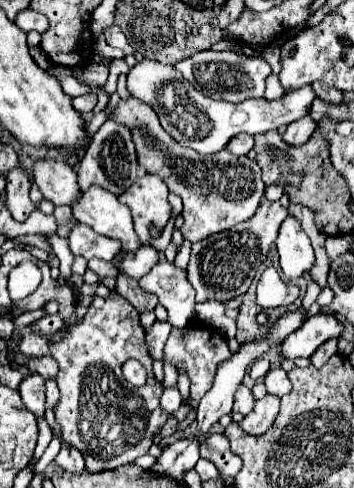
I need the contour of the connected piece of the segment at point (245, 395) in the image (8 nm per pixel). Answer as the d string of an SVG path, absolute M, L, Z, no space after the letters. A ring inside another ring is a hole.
M241 385L241 387L237 389L237 393L235 393L235 403L233 403L233 411L239 411L239 413L247 415L247 413L251 413L253 405L255 405L255 397L253 397L251 389L249 389L247 385Z

